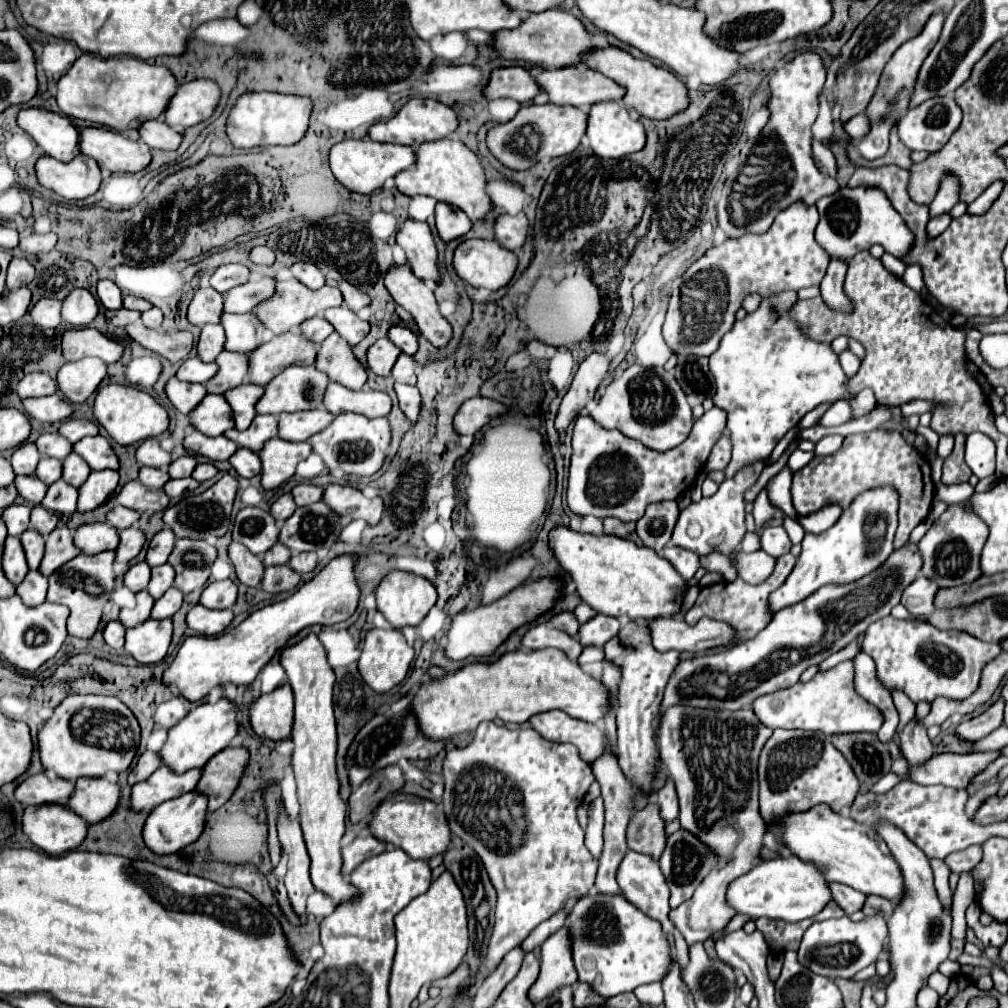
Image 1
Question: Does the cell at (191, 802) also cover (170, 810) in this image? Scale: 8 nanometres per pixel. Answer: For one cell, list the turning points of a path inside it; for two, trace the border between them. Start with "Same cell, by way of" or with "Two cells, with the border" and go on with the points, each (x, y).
Same cell, by way of (180, 807)

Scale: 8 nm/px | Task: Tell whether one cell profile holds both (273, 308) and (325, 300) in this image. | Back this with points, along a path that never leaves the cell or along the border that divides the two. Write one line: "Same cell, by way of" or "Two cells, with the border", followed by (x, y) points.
Same cell, by way of (300, 306)

